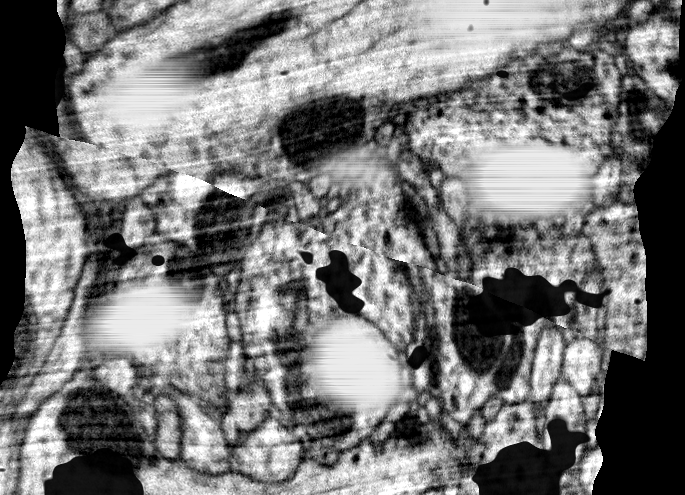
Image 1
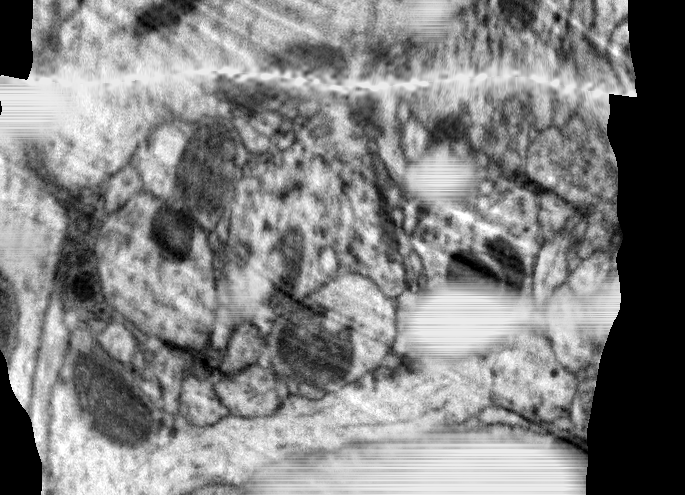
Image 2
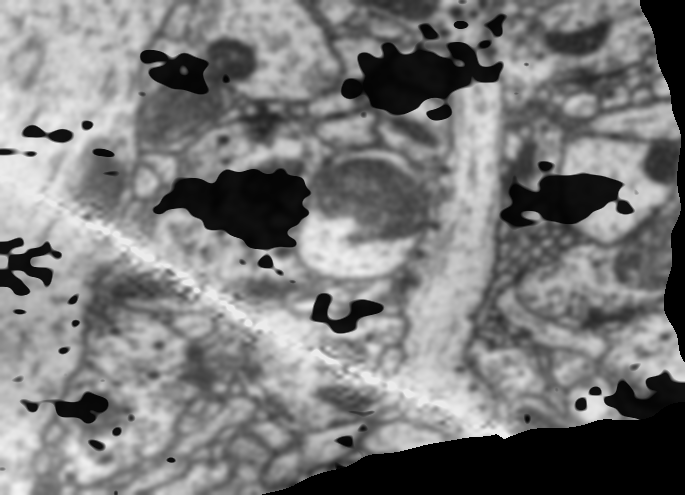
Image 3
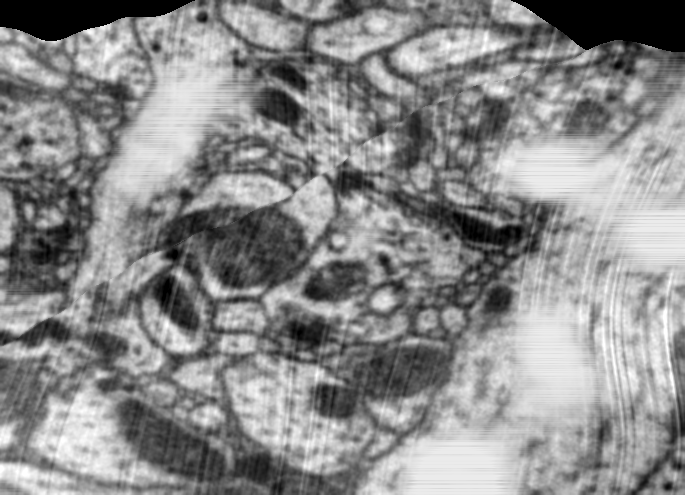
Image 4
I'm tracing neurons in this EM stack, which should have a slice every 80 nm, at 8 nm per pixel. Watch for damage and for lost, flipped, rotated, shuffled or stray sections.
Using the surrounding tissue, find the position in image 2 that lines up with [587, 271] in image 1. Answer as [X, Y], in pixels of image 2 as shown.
[542, 205]

